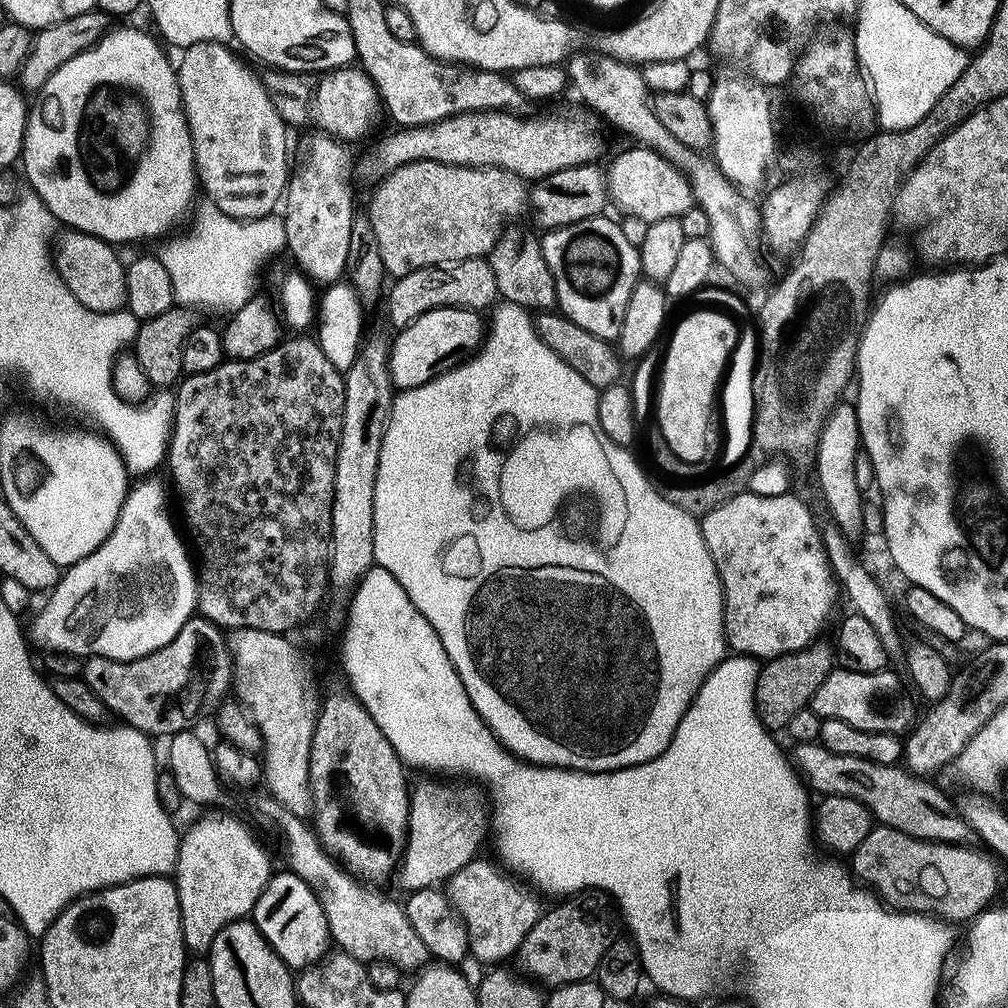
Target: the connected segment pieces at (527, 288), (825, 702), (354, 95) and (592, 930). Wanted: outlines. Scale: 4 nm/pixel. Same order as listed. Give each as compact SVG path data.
M508 230L501 235L500 241L492 247L486 259L488 265L494 270L494 282L501 301L517 304L529 310L552 310L557 307L556 287L554 286L554 274L550 274L550 266L544 257L544 250L539 239L536 240L528 232L512 232Z
M839 666L814 690L810 707L821 720L841 720L858 730L904 734L913 727L912 700L904 693L904 684L893 670L859 672Z
M359 66L333 68L331 72L325 72L321 76L312 72L271 71L263 73L264 89L268 91L270 102L274 102L274 110L278 110L285 125L291 126L293 129L301 127L300 129L304 130L319 130L335 136L338 140L353 142L352 140L362 139L375 126L380 112L382 116L380 91L376 88L376 83L368 77L368 73Z
M576 894L559 901L557 908L545 911L534 922L518 953L519 971L525 977L539 982L549 989L560 988L570 982L591 980L596 975L598 962L606 954L610 943L608 923L612 916L608 913L610 900L604 894Z

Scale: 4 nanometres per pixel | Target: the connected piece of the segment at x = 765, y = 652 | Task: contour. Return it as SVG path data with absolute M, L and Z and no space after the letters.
M750 491L738 494L730 498L730 502L722 502L718 510L710 510L699 521L700 533L710 550L710 558L714 558L714 566L720 575L720 585L724 591L724 639L727 647L733 653L741 656L751 656L760 662L767 662L775 656L784 656L787 652L797 652L808 647L817 639L816 636L824 628L824 623L832 616L832 607L836 604L836 594L838 596L838 583L832 573L832 567L828 564L827 552L823 546L823 538L820 537L821 529L816 526L816 520L812 517L812 512L793 494L783 496L762 497Z

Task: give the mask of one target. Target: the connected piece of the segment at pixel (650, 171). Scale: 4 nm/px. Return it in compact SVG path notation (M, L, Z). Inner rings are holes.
M631 146L626 152L620 152L612 160L612 165L607 165L606 175L608 178L608 199L620 212L633 216L636 220L651 222L662 218L679 218L686 210L694 207L692 199L692 184L688 177L669 162L666 158L659 156L653 148L643 146Z

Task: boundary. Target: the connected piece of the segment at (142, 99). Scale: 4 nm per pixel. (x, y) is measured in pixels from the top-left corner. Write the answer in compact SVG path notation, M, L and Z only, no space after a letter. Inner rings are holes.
M113 27L97 44L88 48L82 54L70 58L54 74L50 74L50 82L38 94L40 100L31 105L28 113L28 126L24 130L24 151L22 165L24 164L23 179L27 187L35 192L36 197L50 211L65 229L85 232L91 236L102 238L107 244L121 246L132 244L135 240L156 240L167 237L173 231L172 227L180 219L187 217L193 211L198 197L198 173L196 171L196 155L192 145L192 135L188 129L188 119L184 113L184 103L180 97L180 83L176 77L177 69L168 61L166 53L160 49L161 41L155 35L147 36L136 28Z

